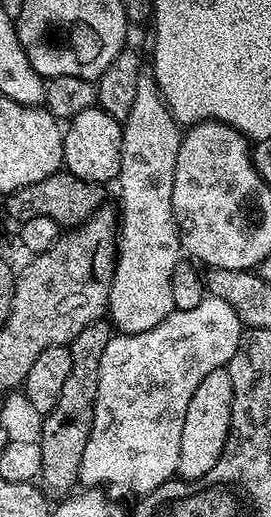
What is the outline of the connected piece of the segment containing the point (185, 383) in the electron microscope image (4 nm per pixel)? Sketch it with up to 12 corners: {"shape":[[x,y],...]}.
{"shape":[[207,295],[99,364],[80,482],[146,495],[179,471],[189,399],[245,326]]}

